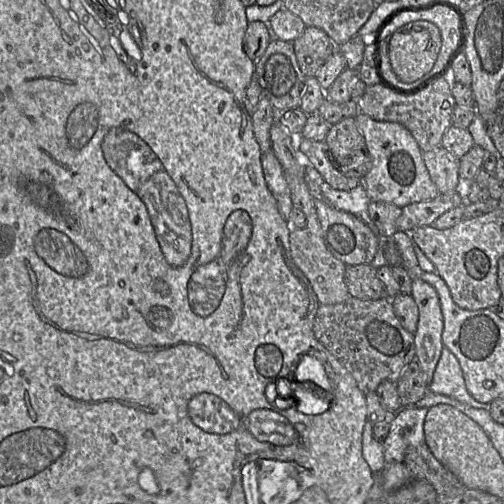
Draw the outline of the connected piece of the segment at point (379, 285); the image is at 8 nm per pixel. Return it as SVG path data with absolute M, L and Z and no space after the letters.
M370 264L346 265L344 282L349 294L360 300L386 298L383 283L377 277L377 269Z

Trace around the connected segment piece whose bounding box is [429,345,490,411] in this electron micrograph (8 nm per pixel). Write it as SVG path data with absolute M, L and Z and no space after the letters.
M445 345L436 365L429 390L456 399L474 408L483 408L488 411L490 409L490 404L478 402L469 394L459 361Z

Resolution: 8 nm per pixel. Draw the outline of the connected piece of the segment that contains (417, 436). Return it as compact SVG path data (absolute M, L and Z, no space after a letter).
M402 407L390 423L390 430L382 442L386 463L404 462L409 446L425 445L424 421L428 408Z

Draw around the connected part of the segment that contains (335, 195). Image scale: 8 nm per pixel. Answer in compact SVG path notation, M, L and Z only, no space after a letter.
M324 181L319 188L319 193L322 200L333 208L353 214L364 223L365 220L371 220L368 215L370 199L361 181L350 191L336 190Z

